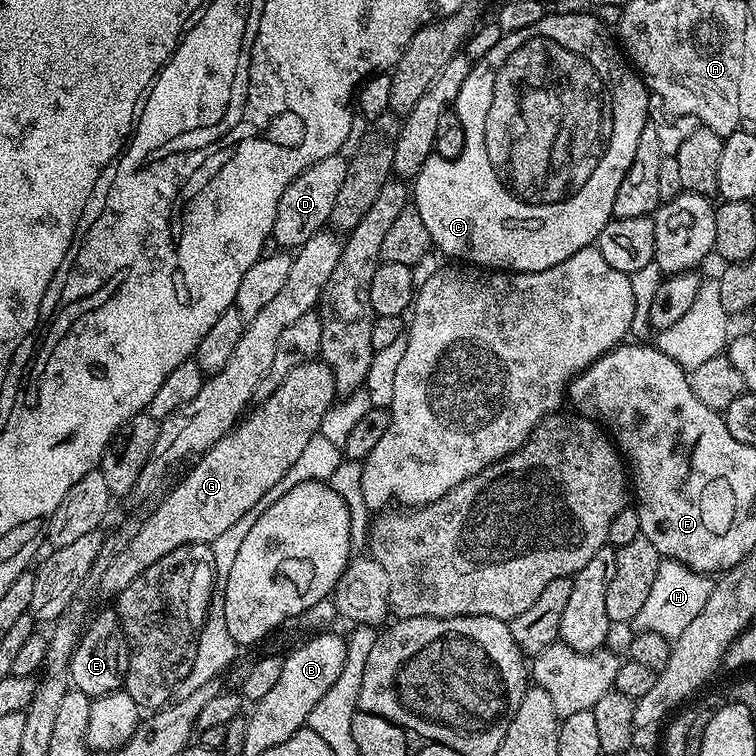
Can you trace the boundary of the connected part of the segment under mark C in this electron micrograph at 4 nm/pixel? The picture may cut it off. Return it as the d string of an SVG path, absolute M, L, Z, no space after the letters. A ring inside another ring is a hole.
M564 12L561 16L545 14L538 22L534 22L534 26L526 30L501 35L494 48L482 59L475 61L454 102L454 112L456 108L456 116L464 127L464 145L460 148L460 157L449 164L424 164L414 178L414 207L418 214L422 214L426 230L430 230L433 245L443 252L445 257L452 259L453 256L456 259L453 261L467 262L485 270L537 272L550 270L550 266L566 262L570 254L599 241L600 232L608 221L613 219L614 194L618 194L618 186L622 186L622 178L626 178L626 170L630 170L630 162L634 162L634 150L638 150L638 134L642 134L644 125L650 120L650 93L643 79L630 67L621 49L608 41L608 36L604 32L607 32L605 25L589 13L588 16L584 12Z

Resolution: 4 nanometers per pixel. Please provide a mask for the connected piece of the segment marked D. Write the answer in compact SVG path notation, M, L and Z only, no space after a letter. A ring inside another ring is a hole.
M337 154L330 158L322 158L314 162L302 174L282 190L282 198L278 198L278 214L274 214L272 236L278 238L281 249L295 250L321 231L331 221L334 202L338 199L338 189L346 179L348 161Z

